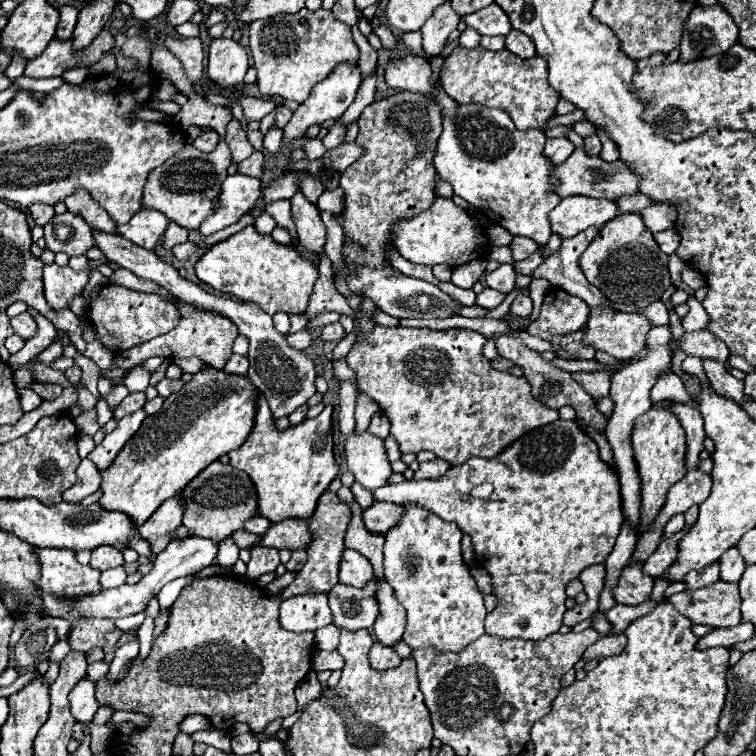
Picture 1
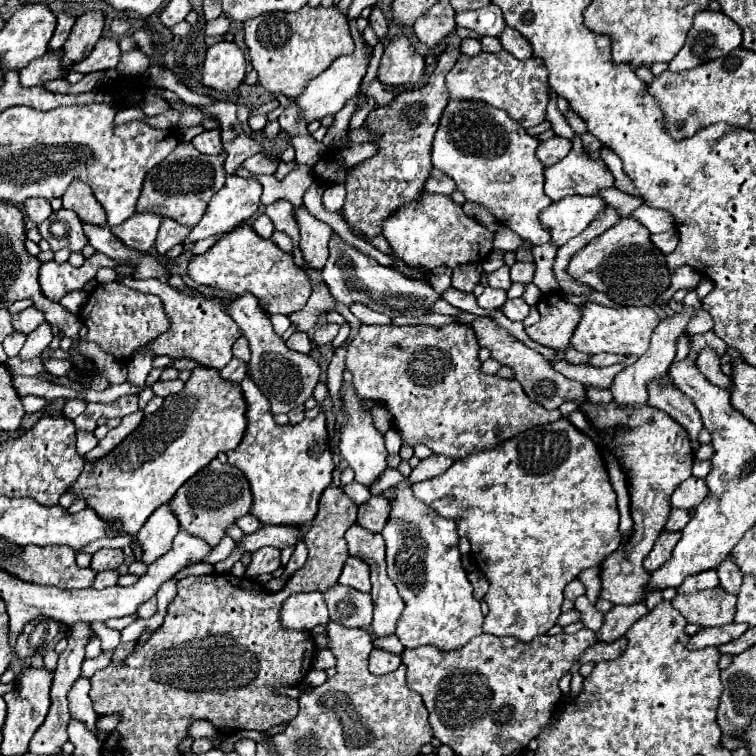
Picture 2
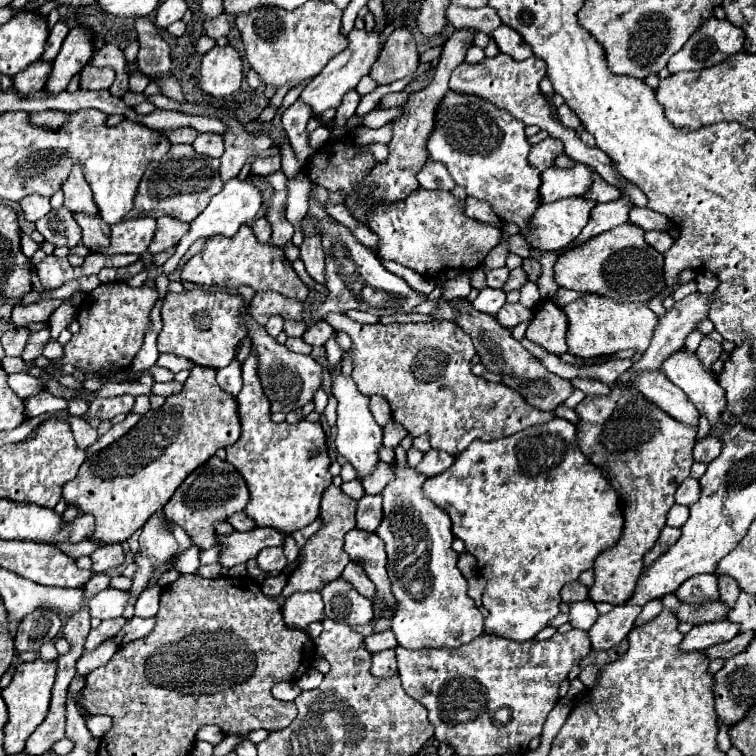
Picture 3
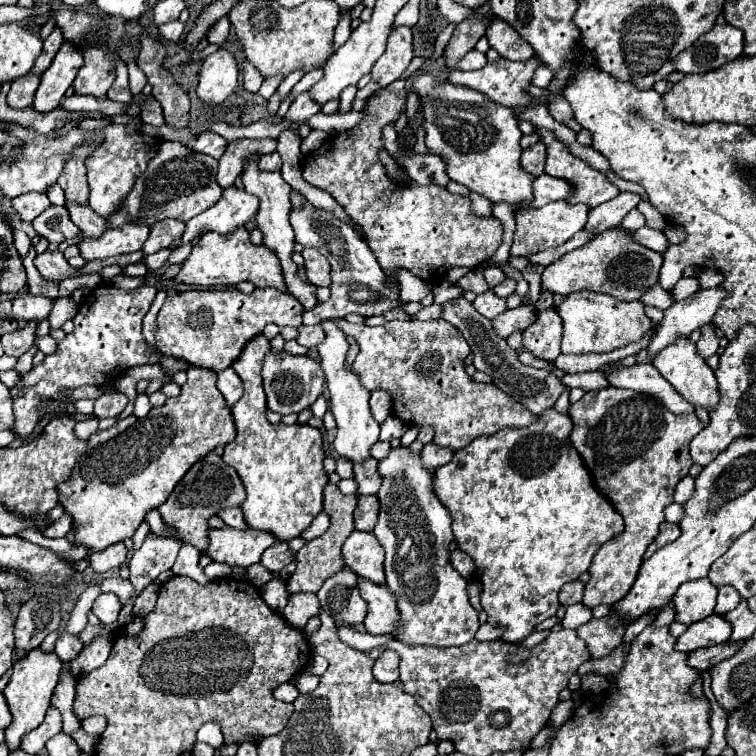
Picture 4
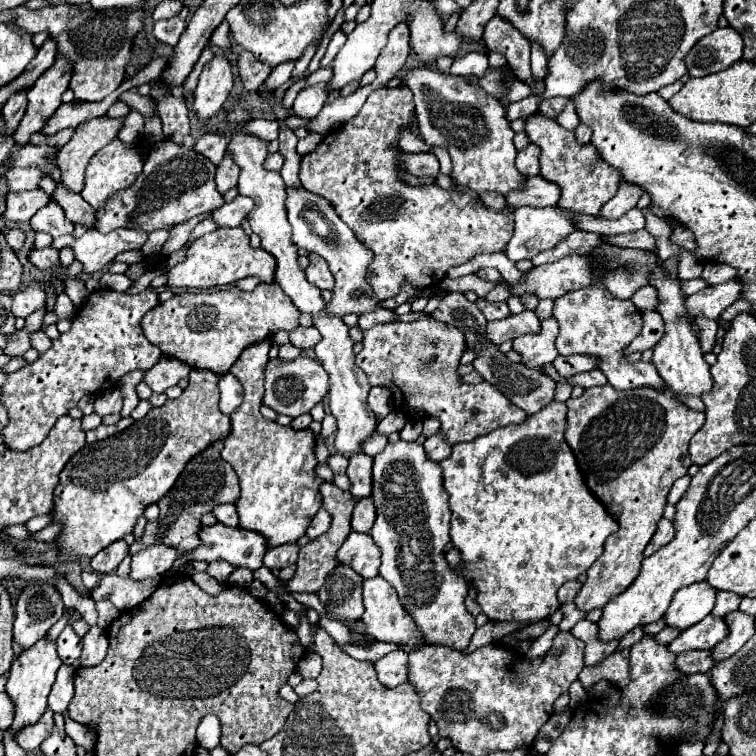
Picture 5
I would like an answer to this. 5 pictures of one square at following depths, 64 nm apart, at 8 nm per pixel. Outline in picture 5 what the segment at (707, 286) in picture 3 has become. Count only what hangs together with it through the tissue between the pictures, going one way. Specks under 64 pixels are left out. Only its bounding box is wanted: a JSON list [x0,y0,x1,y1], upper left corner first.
[702,262,738,286]

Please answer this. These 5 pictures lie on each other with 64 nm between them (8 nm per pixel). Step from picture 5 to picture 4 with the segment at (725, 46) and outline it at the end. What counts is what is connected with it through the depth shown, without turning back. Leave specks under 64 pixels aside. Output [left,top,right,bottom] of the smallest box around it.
[674,24,744,74]

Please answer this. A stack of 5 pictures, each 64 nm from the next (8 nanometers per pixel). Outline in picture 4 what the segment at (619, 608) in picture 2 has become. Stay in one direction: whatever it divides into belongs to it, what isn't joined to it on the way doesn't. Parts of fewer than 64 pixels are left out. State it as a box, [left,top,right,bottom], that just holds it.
[576,616,626,658]

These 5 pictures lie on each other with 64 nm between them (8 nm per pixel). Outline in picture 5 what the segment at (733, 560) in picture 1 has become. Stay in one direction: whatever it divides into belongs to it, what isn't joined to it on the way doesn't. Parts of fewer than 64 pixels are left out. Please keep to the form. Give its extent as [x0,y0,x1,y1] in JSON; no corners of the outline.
[712,592,740,618]

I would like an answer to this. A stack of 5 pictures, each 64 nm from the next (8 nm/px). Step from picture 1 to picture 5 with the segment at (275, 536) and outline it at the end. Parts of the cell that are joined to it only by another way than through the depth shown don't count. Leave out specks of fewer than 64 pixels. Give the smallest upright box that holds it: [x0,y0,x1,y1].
[166,524,266,574]

